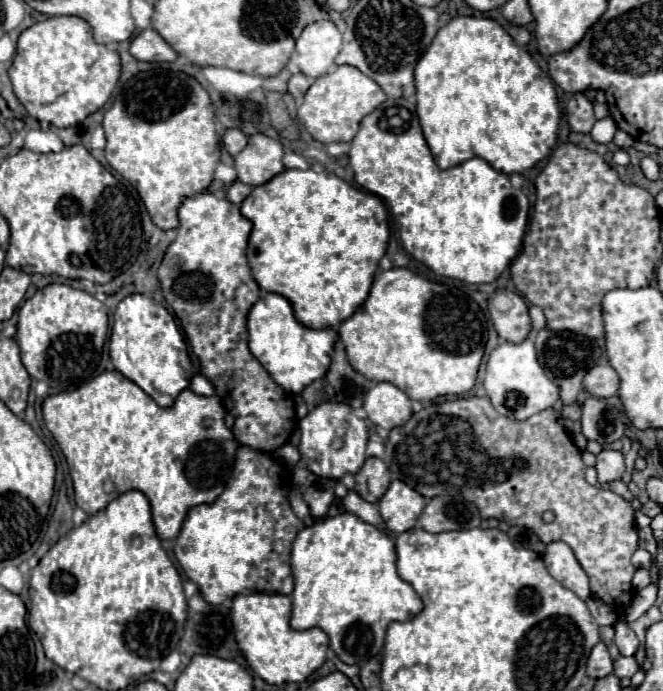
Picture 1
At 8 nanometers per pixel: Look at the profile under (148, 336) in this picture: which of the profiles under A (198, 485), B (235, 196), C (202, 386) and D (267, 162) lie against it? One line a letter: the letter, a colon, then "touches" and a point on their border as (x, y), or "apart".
A: touches (147, 393)
B: apart
C: touches (191, 378)
D: apart

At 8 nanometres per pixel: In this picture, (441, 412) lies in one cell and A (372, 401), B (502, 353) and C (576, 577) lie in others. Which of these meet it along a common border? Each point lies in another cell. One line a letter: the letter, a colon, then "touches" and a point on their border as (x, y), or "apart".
A: touches (403, 424)
B: touches (510, 417)
C: touches (577, 561)

